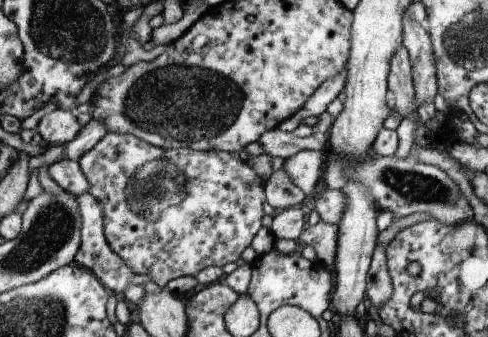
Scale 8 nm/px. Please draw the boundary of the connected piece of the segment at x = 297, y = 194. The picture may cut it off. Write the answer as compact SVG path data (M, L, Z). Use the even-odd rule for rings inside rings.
M284 169L273 172L266 182L266 200L276 211L299 207L305 194L296 186Z

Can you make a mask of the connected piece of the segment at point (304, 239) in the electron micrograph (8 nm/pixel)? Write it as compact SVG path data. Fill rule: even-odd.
M320 220L316 225L310 225L297 238L302 244L309 244L318 252L318 259L324 266L334 268L336 262L336 248L338 248L338 232L332 224Z

